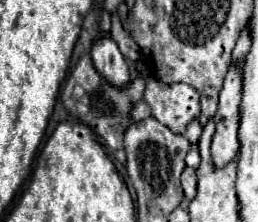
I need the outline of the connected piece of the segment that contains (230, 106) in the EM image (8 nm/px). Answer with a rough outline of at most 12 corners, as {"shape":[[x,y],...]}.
{"shape":[[230,67],[214,115],[216,169],[236,159],[240,143],[240,67]]}

